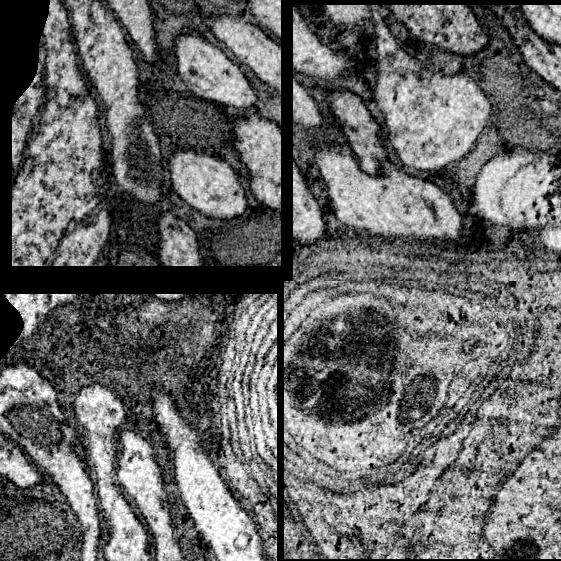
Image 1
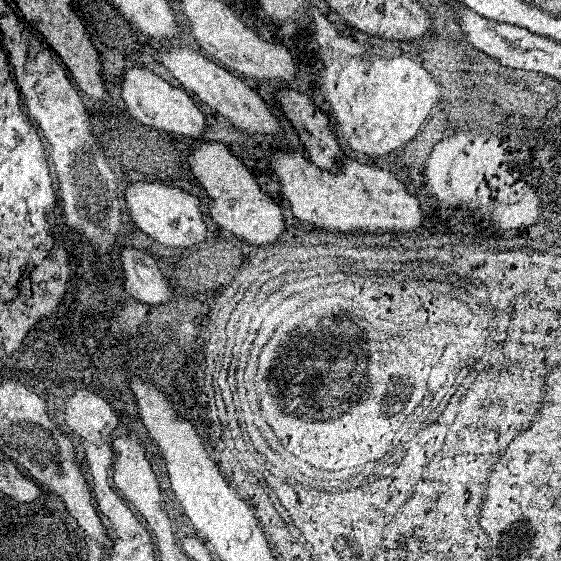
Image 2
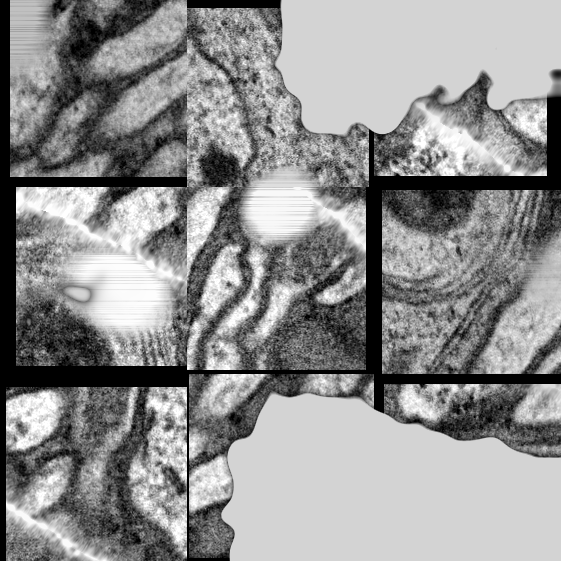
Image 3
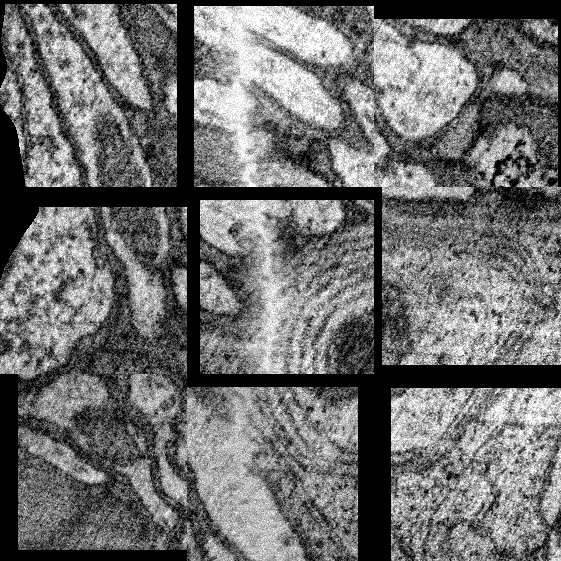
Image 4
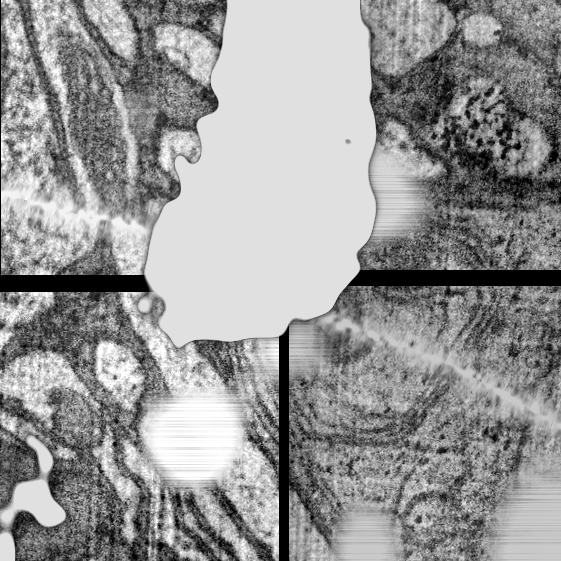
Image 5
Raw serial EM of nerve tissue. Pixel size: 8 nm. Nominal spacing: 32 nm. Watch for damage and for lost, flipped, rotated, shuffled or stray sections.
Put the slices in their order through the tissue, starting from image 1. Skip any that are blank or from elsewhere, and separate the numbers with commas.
1, 2, 3, 4, 5

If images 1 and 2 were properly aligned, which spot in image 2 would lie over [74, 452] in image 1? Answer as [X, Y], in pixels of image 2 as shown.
[67, 462]

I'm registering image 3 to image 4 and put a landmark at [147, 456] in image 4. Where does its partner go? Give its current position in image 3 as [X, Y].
[270, 278]

